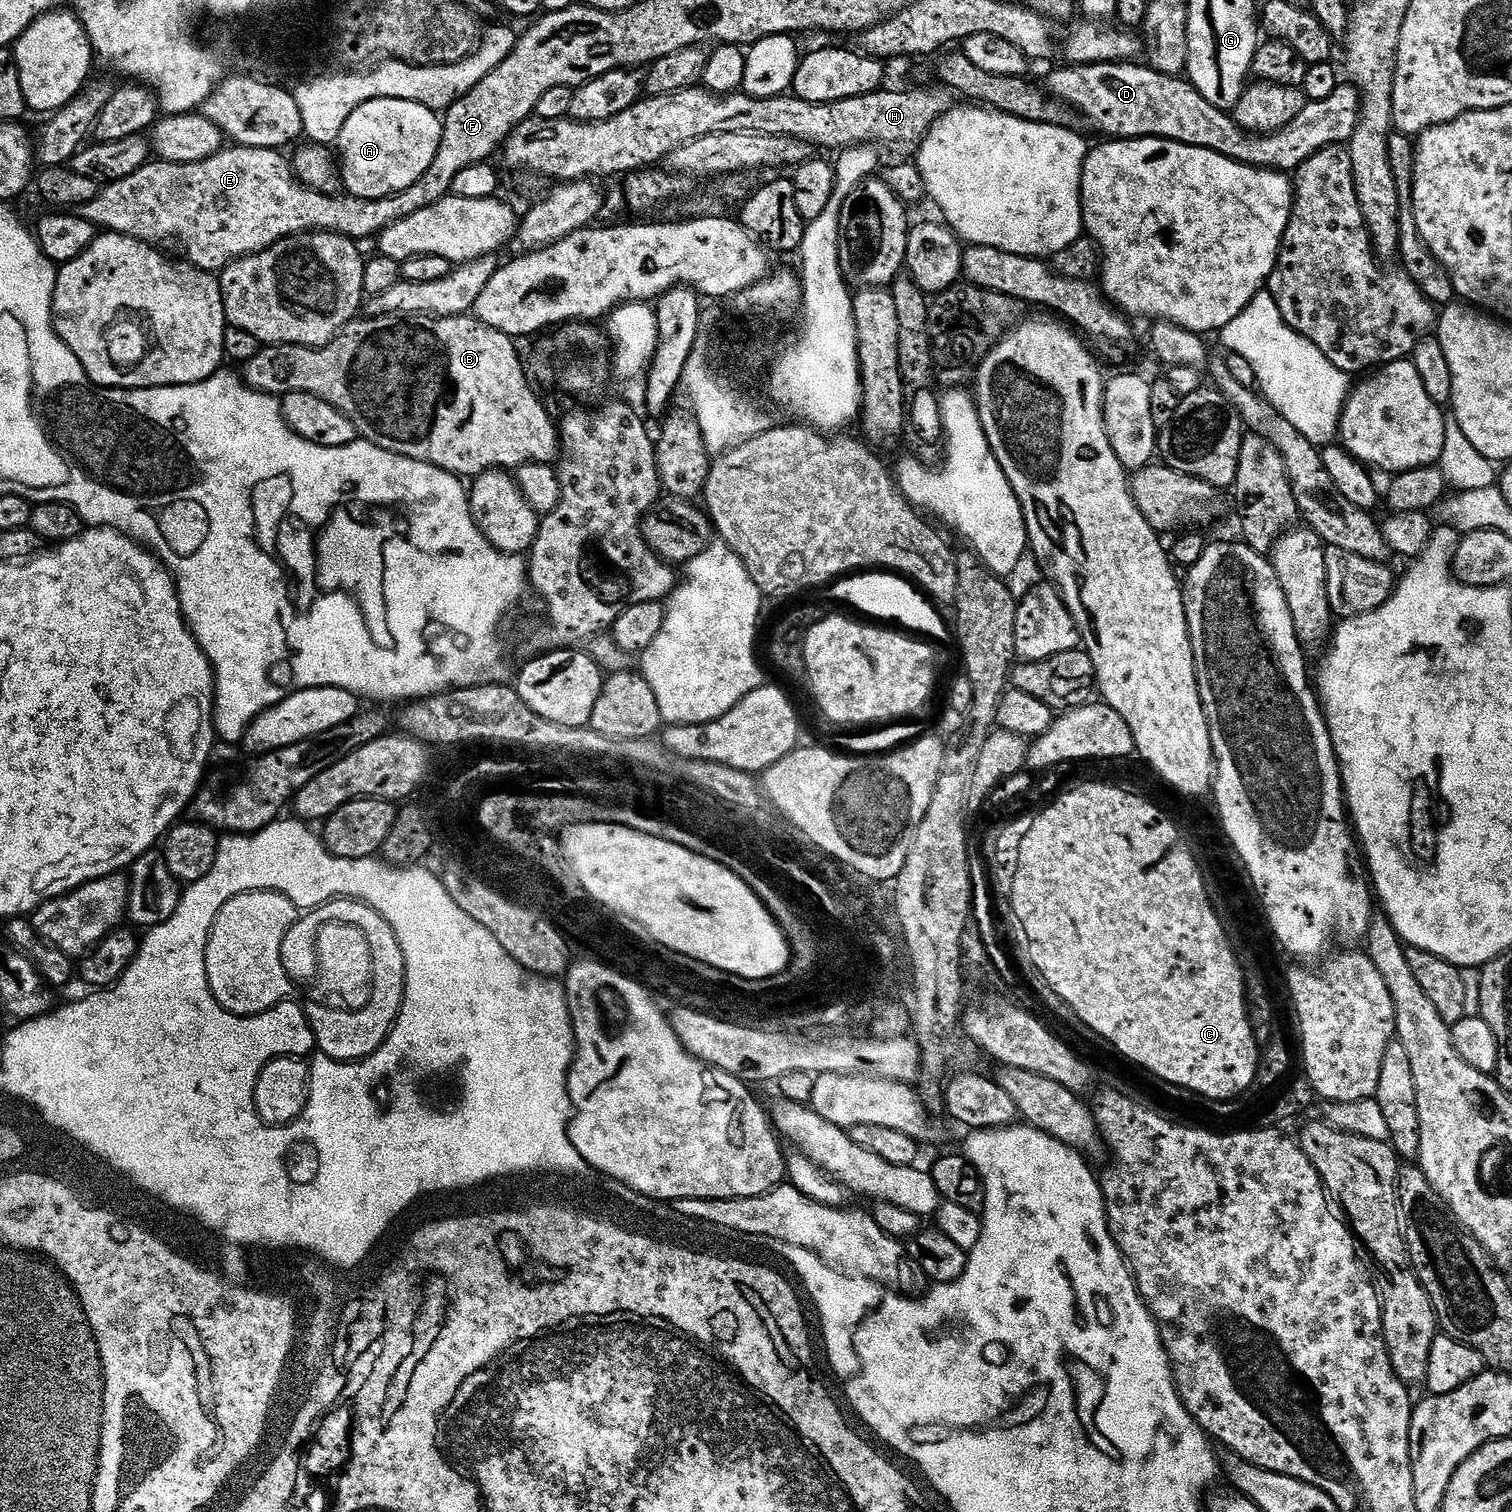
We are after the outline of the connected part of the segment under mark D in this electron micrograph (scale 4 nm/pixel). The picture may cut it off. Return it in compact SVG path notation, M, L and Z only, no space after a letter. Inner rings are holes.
M1140 62L1067 67L1049 74L1047 91L1073 113L1081 112L1098 131L1105 132L1105 137L1137 140L1139 136L1157 136L1177 140L1214 150L1231 160L1253 164L1255 168L1271 168L1285 174L1295 173L1318 150L1351 140L1360 117L1359 92L1351 86L1339 86L1325 101L1305 103L1302 114L1282 126L1282 130L1267 134L1246 132L1229 113L1218 110L1218 106L1210 106L1196 87L1180 76L1155 72Z

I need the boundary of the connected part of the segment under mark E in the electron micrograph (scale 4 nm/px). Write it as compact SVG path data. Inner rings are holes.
M228 146L214 155L208 156L205 160L199 160L193 164L170 164L167 162L149 162L143 164L130 178L122 178L113 184L103 185L100 193L90 202L86 202L80 209L78 215L86 218L86 222L94 222L97 229L117 232L123 236L132 236L136 240L151 241L153 245L164 246L167 240L180 240L180 248L184 251L183 259L194 267L200 268L203 272L219 273L221 270L233 264L235 260L243 260L246 256L255 256L257 252L265 252L270 246L274 246L287 236L303 236L305 232L336 232L339 236L347 236L357 242L363 242L367 236L375 237L384 231L380 224L380 203L377 200L367 200L341 194L331 196L319 192L316 188L310 188L303 181L297 179L295 171L290 163L289 157L283 151L275 148L242 148L239 146Z

